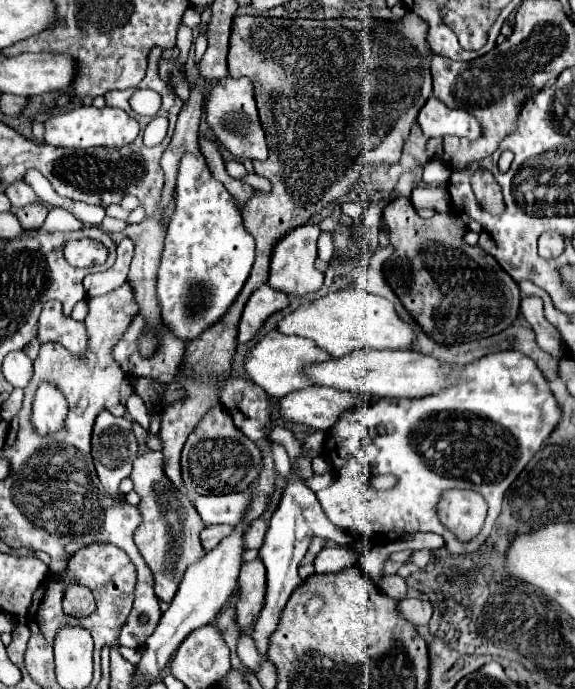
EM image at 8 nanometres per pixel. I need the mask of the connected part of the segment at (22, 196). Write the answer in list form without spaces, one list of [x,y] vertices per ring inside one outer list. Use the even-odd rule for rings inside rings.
[[[14,181],[12,185],[8,185],[6,195],[12,201],[12,205],[28,205],[28,203],[38,201],[36,193],[24,181]]]

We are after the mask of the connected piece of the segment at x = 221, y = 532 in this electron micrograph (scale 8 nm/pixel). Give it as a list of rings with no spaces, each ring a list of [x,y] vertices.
[[[208,525],[208,527],[202,531],[202,535],[200,535],[204,549],[206,549],[206,551],[212,551],[212,549],[214,549],[224,537],[228,537],[232,531],[234,531],[232,525]]]

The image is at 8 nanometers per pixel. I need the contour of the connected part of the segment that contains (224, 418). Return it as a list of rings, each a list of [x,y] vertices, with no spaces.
[[[218,405],[206,413],[190,433],[182,449],[182,479],[190,495],[226,495],[246,491],[262,471],[262,451],[234,423],[230,413]]]

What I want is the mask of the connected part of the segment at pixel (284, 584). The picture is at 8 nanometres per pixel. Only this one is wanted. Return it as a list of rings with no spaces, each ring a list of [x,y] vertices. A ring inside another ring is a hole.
[[[292,465],[292,471],[290,471],[288,481],[286,481],[286,489],[284,489],[284,493],[280,497],[280,503],[278,503],[272,519],[270,519],[264,543],[258,549],[258,557],[262,559],[264,567],[268,571],[268,587],[266,587],[266,603],[264,603],[264,609],[262,609],[256,625],[254,625],[252,639],[256,641],[258,649],[264,655],[268,651],[268,637],[272,635],[274,627],[278,625],[278,615],[280,615],[282,607],[286,605],[286,599],[290,597],[294,587],[298,587],[302,583],[302,579],[298,575],[298,565],[300,565],[302,557],[306,555],[312,537],[324,537],[324,539],[330,539],[330,541],[334,541],[338,545],[350,545],[352,543],[352,535],[346,535],[346,531],[334,527],[326,519],[314,491],[300,477],[296,465]]]

